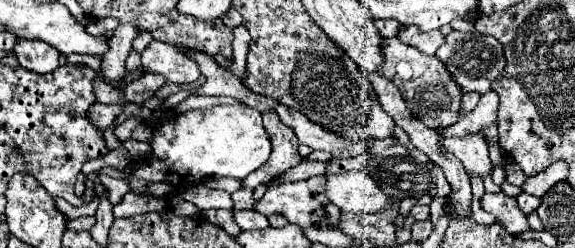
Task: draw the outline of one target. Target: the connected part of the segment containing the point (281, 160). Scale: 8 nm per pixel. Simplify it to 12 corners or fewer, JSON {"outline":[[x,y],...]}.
{"outline":[[275,110],[263,114],[271,134],[273,154],[267,166],[241,182],[255,188],[281,176],[303,160],[295,132],[279,120]]}

